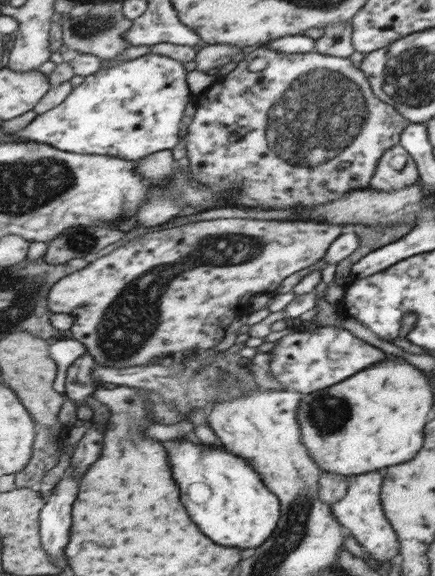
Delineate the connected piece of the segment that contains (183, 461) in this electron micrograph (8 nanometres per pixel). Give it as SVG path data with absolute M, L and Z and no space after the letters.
M190 435L171 441L176 442L168 454L173 476L181 488L183 506L187 506L191 520L197 526L201 526L201 532L221 546L235 546L240 550L259 548L266 542L279 523L280 500L263 484L257 471L244 458L235 456L225 449L219 449L222 447L221 444L214 446L198 444L198 441Z

